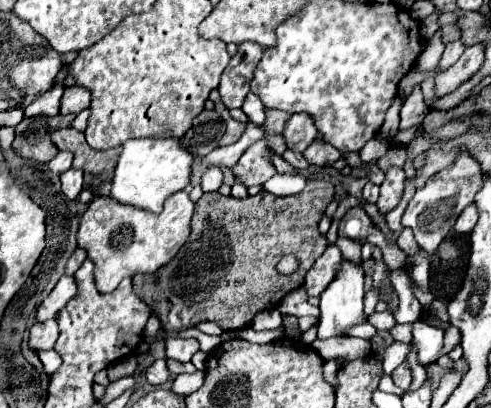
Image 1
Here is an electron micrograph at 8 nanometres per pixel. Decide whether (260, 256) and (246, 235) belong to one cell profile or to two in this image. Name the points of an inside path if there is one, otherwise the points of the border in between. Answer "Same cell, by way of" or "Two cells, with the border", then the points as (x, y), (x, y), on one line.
Same cell, by way of (246, 249)

